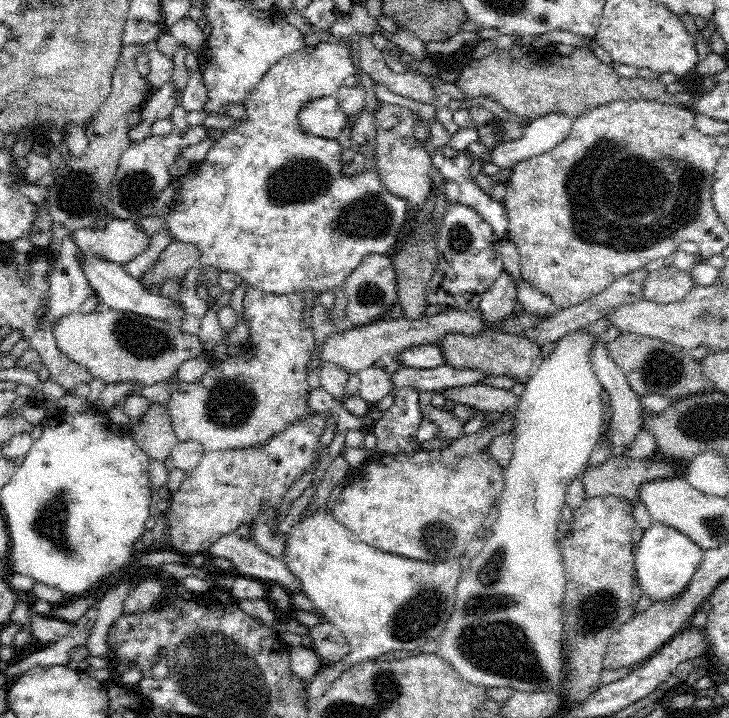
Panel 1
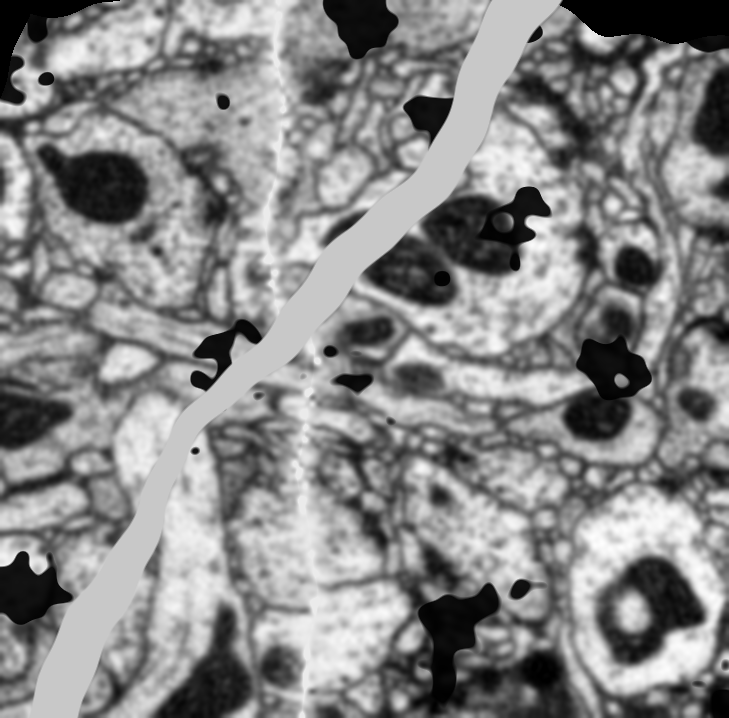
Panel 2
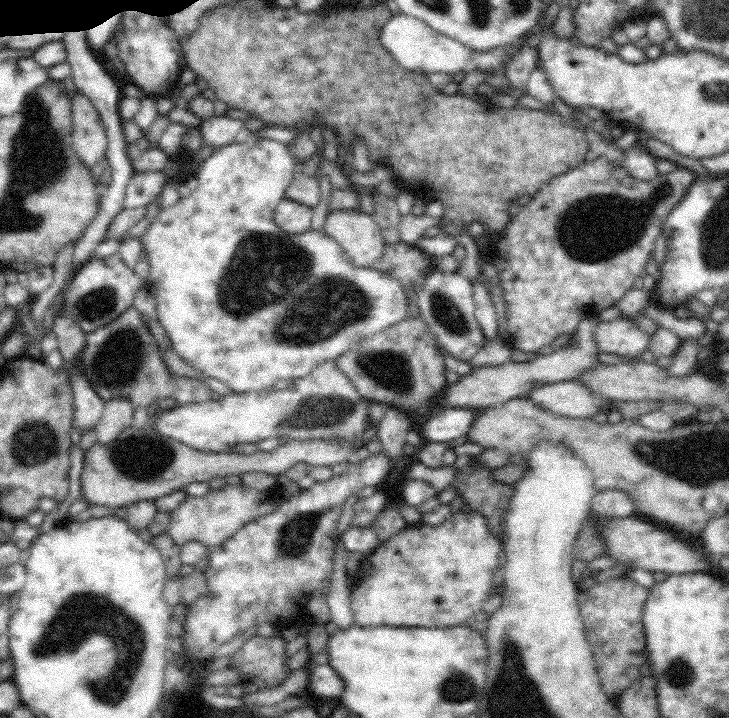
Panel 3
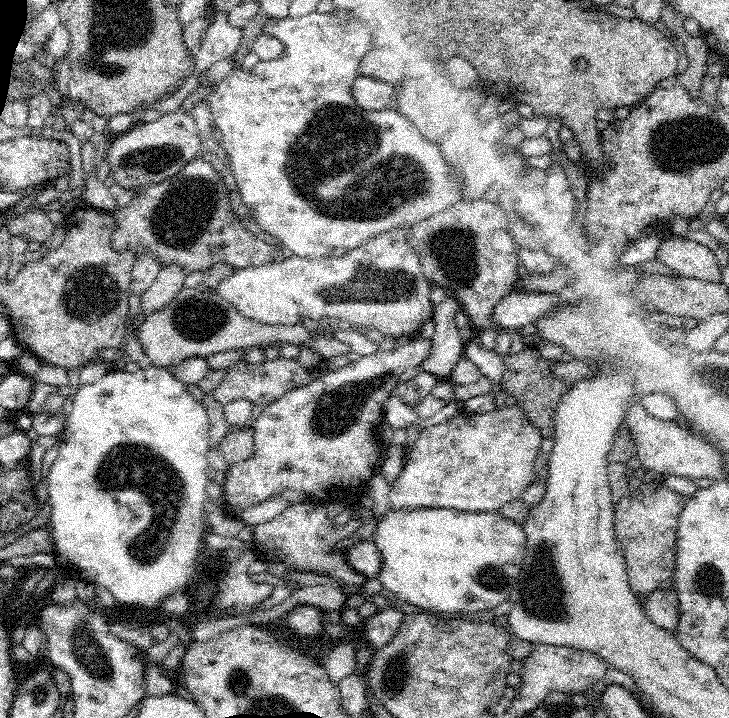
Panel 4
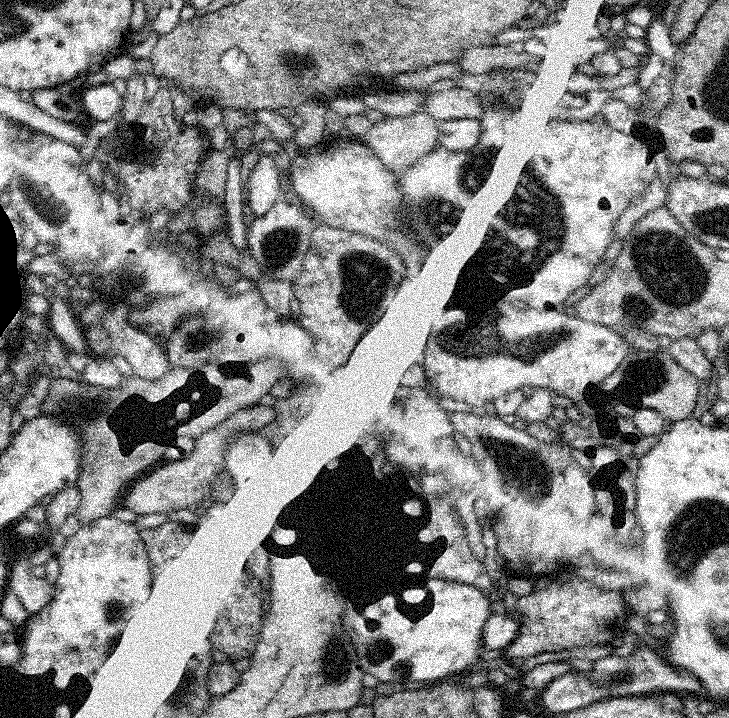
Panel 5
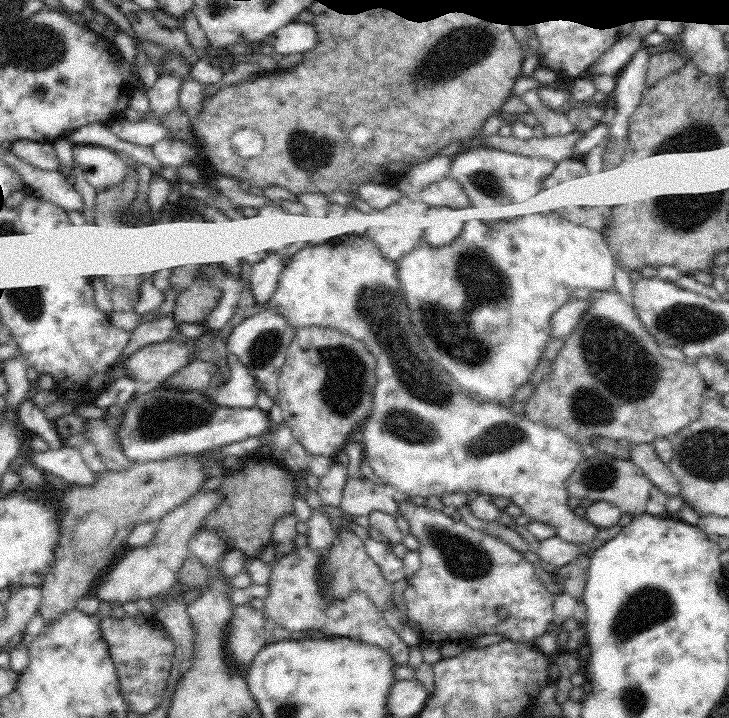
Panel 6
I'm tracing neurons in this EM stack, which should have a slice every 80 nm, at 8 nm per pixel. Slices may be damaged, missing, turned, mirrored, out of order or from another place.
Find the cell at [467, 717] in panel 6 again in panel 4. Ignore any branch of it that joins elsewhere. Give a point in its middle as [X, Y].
[303, 538]

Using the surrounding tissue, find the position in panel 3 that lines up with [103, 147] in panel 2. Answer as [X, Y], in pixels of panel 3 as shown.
[601, 189]

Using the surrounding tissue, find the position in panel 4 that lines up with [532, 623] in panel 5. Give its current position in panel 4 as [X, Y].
[339, 552]

